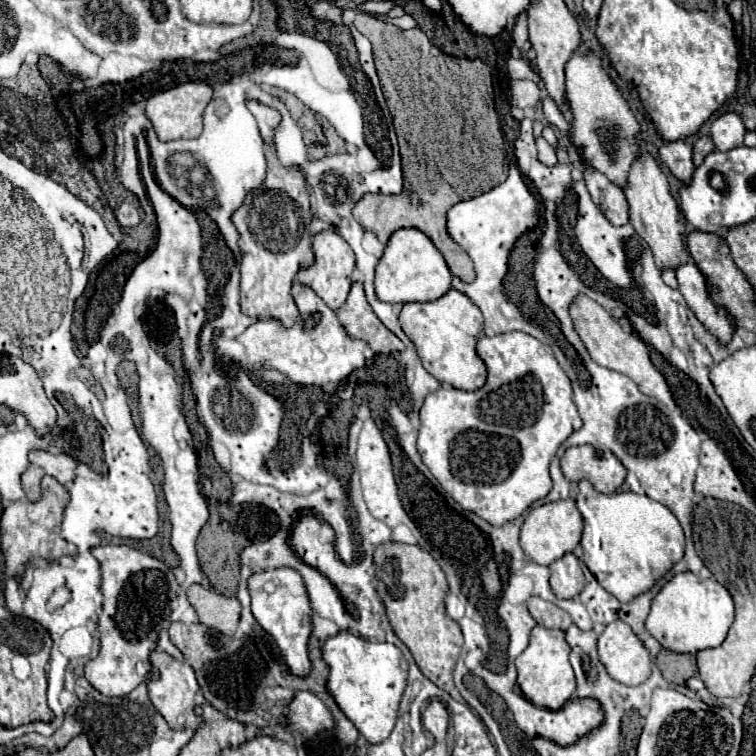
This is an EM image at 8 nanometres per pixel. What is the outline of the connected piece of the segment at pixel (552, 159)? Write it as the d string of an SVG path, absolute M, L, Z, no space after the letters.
M537 137L537 149L539 149L539 161L541 163L545 163L545 165L555 165L557 163L555 149L543 137Z

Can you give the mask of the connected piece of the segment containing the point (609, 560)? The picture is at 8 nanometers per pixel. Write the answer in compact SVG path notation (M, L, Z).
M579 481L577 487L579 493L575 503L585 521L581 537L585 551L583 563L595 575L599 585L621 603L629 603L637 595L649 591L677 561L683 559L683 529L665 505L637 493L603 495L595 491L589 481Z

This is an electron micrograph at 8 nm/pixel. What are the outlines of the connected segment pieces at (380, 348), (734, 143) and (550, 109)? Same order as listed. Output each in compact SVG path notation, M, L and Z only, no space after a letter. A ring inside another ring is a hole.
M353 283L345 305L337 311L339 321L345 325L351 337L363 339L375 353L395 353L405 347L397 335L393 335L379 319L373 315L365 299L365 291L361 283Z
M723 113L711 125L711 139L719 151L743 145L745 125L737 113Z
M545 97L545 99L543 99L543 113L545 113L547 121L553 123L555 127L559 127L559 131L561 131L563 135L569 133L569 121L565 119L565 115L559 111L559 107L555 105L555 101L553 101L551 97Z

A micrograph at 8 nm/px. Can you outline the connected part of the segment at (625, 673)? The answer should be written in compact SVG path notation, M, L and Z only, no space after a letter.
M613 621L599 637L599 659L609 675L625 685L639 685L651 675L647 647L623 621Z

